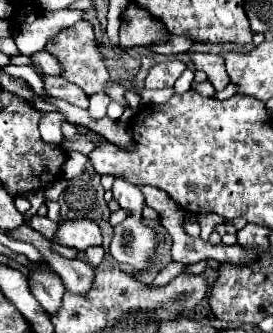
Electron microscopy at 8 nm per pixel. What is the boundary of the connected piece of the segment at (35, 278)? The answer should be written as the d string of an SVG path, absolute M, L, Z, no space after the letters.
M35 270L31 272L29 286L31 286L31 294L41 302L41 306L49 314L57 314L65 294L65 286L61 278L49 270Z

